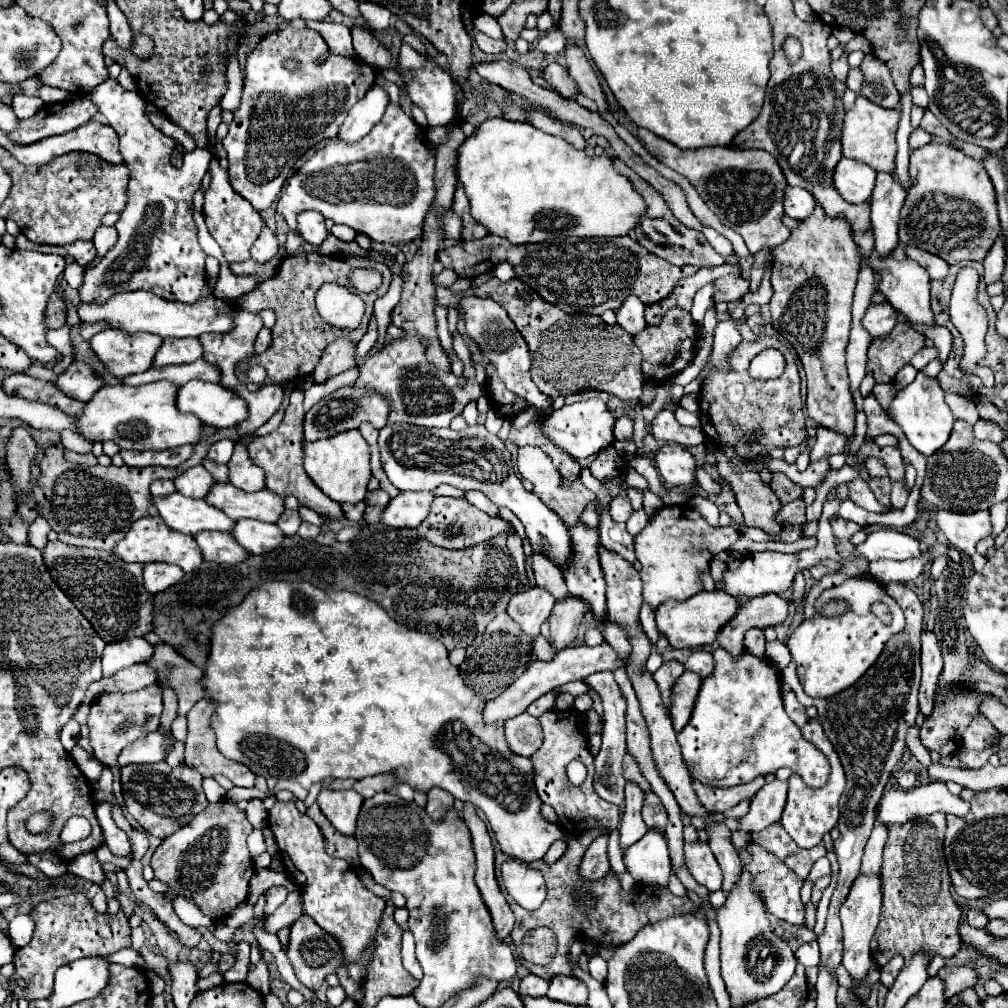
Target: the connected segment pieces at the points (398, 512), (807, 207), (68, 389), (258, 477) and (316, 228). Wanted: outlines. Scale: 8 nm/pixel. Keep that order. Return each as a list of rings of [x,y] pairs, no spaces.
[[[400,492],[384,508],[380,522],[390,528],[416,528],[434,500],[432,492]]]
[[[788,186],[784,190],[784,212],[790,218],[804,220],[812,214],[814,206],[816,206],[816,200],[812,198],[812,194],[808,194],[808,190],[796,188],[796,186]]]
[[[72,362],[68,370],[62,372],[52,384],[56,384],[60,392],[68,394],[68,398],[76,398],[82,402],[88,402],[92,394],[98,388],[102,388],[102,380],[92,372],[88,364],[82,364],[82,362]]]
[[[236,442],[227,466],[230,471],[229,481],[236,488],[242,488],[246,492],[256,492],[256,490],[266,488],[264,486],[264,474],[262,474],[262,470],[248,458],[246,446],[242,446],[240,442]]]
[[[306,210],[306,212],[300,212],[296,220],[298,220],[298,232],[308,244],[320,246],[328,236],[328,230],[324,226],[324,216],[320,212]]]

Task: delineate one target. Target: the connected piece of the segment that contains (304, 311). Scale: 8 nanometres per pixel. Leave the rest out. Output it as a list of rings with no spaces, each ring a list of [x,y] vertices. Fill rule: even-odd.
[[[296,254],[296,256],[286,256],[280,262],[278,274],[262,284],[258,284],[252,292],[240,296],[236,300],[236,304],[246,310],[246,312],[262,312],[264,308],[274,310],[276,314],[276,326],[272,328],[272,344],[264,354],[256,354],[252,358],[248,358],[246,364],[262,364],[268,372],[264,384],[268,382],[276,382],[278,386],[282,386],[284,382],[294,382],[298,378],[304,378],[308,374],[312,374],[316,362],[320,360],[322,352],[326,350],[326,346],[330,342],[334,342],[334,338],[348,338],[354,344],[360,342],[360,338],[368,332],[368,324],[372,320],[372,300],[376,296],[384,296],[388,286],[392,282],[392,274],[388,270],[386,264],[382,262],[374,262],[368,258],[358,258],[358,256],[320,256],[320,254]],[[352,266],[366,266],[366,268],[376,268],[382,272],[384,282],[380,286],[380,290],[370,296],[368,300],[368,310],[364,314],[362,324],[356,330],[338,330],[330,324],[326,324],[320,314],[316,312],[314,306],[314,296],[318,292],[318,288],[324,282],[346,282],[346,270],[350,270]]]

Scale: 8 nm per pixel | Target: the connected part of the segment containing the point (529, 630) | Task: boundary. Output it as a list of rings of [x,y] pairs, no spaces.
[[[536,586],[526,592],[514,594],[506,612],[520,626],[524,636],[530,638],[530,646],[532,646],[534,638],[540,634],[542,622],[550,616],[552,606],[554,606],[554,598],[546,590],[540,590]]]

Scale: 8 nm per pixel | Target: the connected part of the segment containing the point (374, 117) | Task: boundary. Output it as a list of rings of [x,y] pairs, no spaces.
[[[378,84],[372,86],[368,94],[360,102],[356,102],[356,106],[352,106],[352,110],[348,112],[344,124],[340,126],[338,138],[342,142],[358,142],[360,138],[364,138],[372,130],[372,126],[380,122],[388,104],[390,104],[388,92]]]

